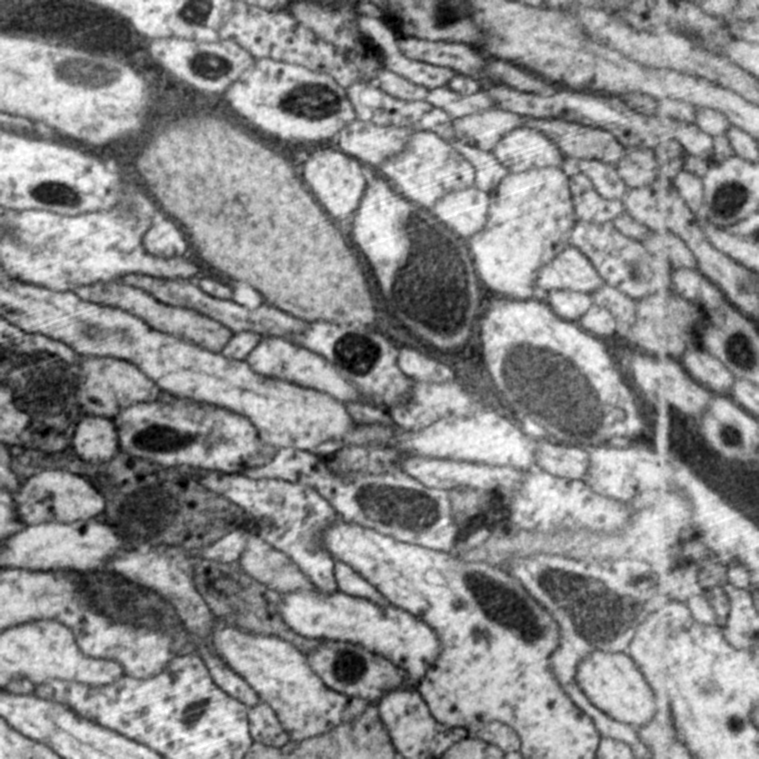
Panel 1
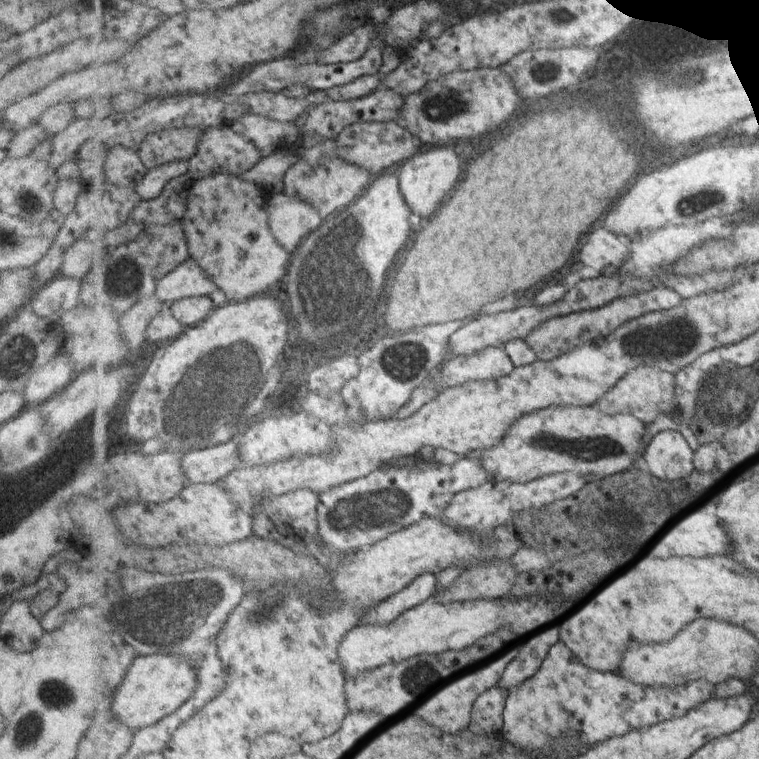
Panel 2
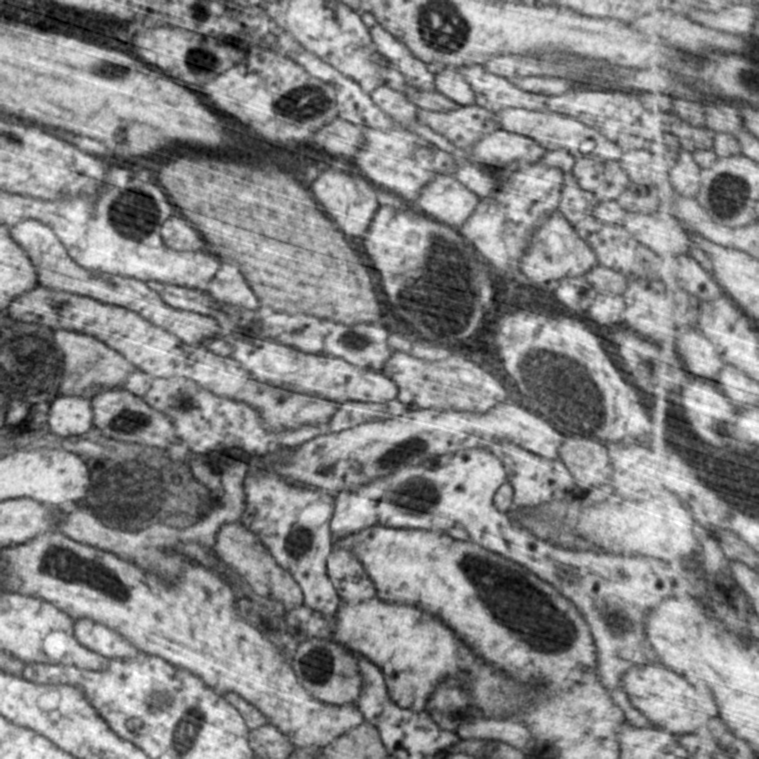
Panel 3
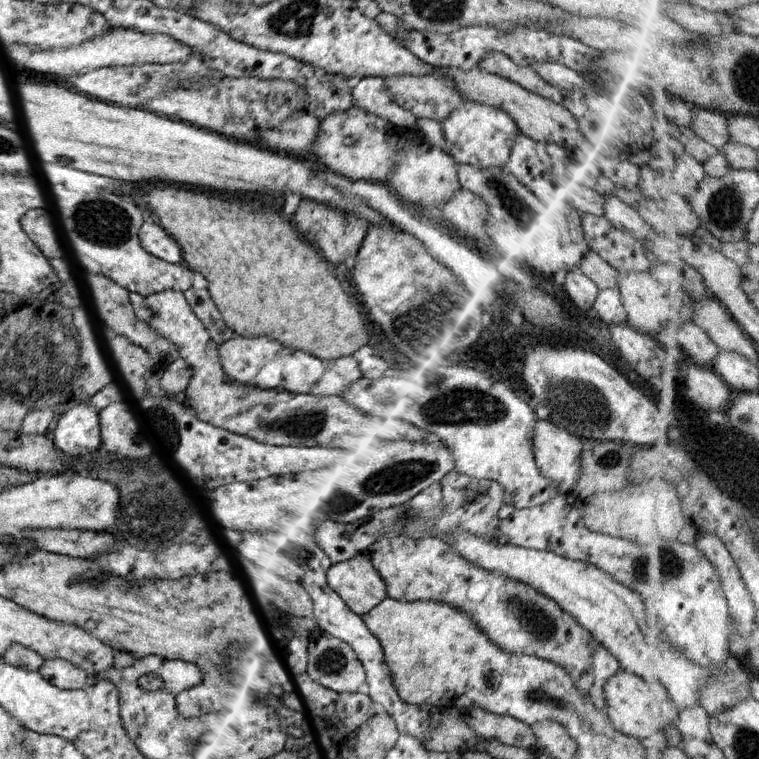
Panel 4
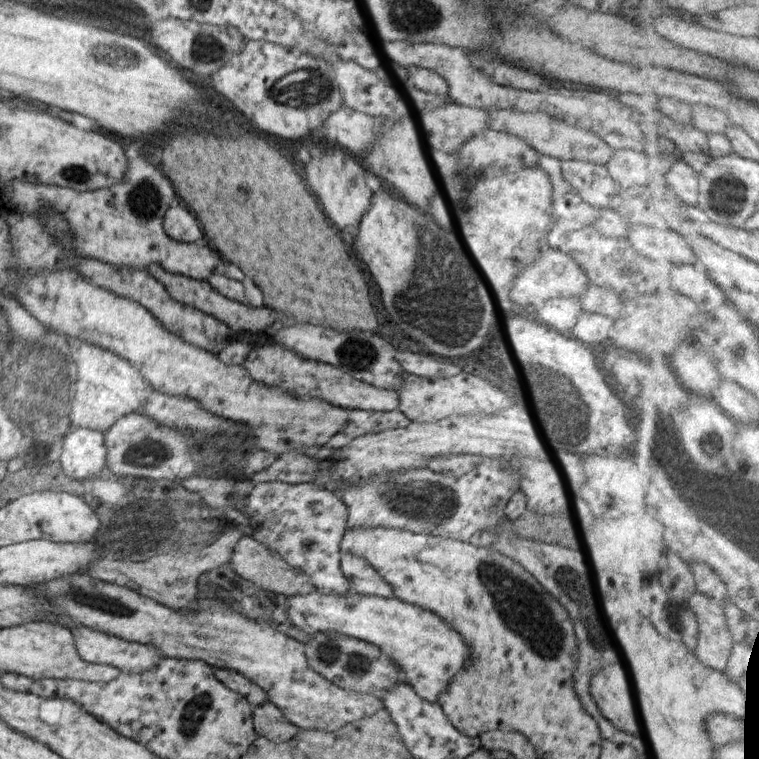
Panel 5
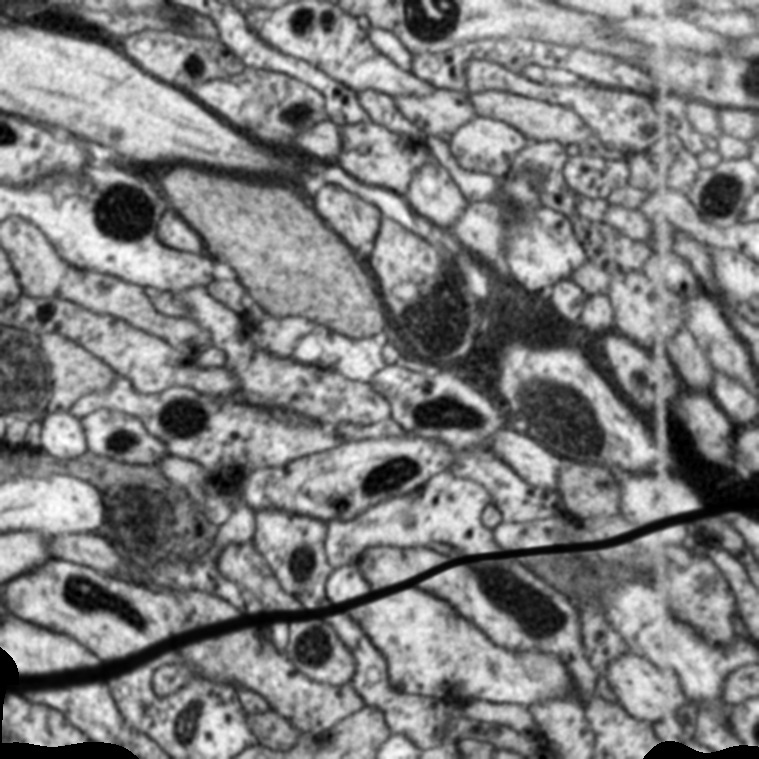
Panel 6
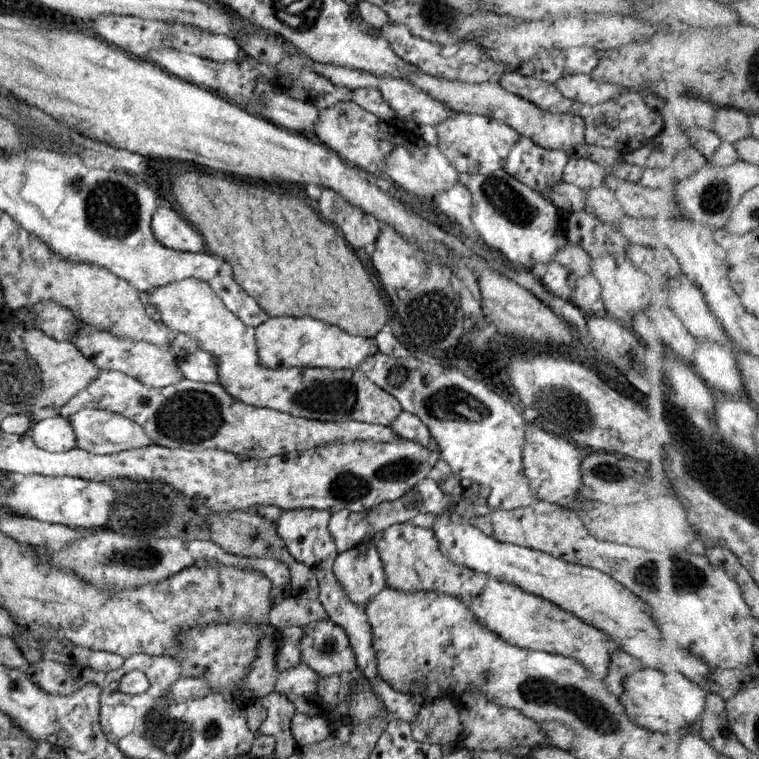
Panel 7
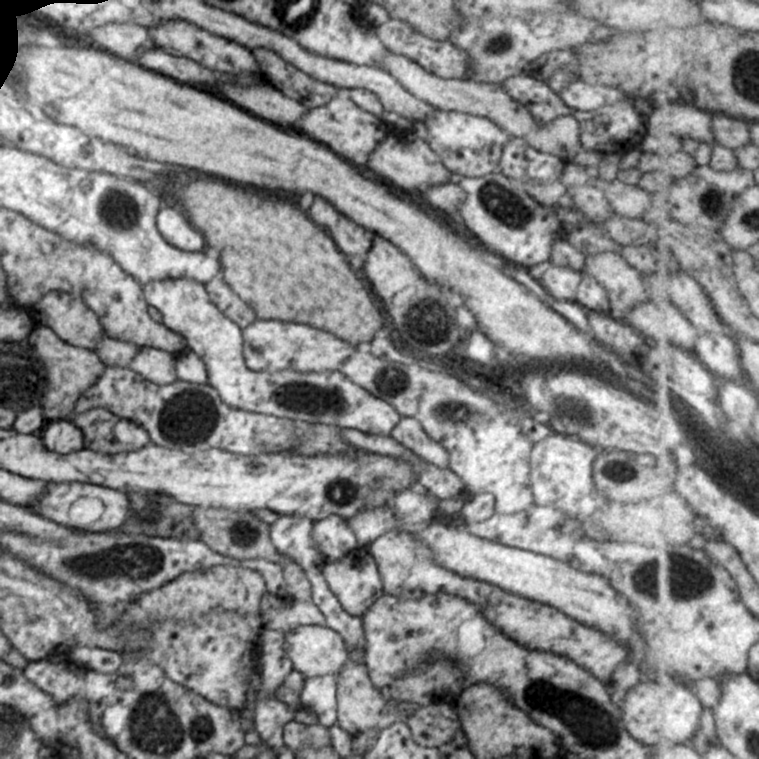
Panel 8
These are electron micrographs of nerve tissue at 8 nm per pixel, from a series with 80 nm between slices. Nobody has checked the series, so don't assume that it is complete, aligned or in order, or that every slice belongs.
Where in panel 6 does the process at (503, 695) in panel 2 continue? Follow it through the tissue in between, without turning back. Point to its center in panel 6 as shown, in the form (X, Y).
(272, 731)

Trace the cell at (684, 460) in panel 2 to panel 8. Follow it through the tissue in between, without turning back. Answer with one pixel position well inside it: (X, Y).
(64, 438)

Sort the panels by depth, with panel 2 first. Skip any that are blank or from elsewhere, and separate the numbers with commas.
2, 1, 5, 3, 6, 4, 7, 8

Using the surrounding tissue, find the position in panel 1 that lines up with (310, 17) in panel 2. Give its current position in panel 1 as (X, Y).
(449, 15)

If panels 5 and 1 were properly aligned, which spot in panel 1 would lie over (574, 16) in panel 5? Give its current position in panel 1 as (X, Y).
(592, 21)

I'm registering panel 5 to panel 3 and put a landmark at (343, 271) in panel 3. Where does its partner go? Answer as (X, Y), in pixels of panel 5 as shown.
(339, 278)

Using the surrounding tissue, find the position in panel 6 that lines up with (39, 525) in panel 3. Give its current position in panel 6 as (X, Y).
(57, 555)

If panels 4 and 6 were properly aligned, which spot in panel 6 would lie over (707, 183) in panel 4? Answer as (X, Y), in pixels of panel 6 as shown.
(701, 174)

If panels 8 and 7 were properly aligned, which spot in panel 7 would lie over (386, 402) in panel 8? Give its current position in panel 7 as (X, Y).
(391, 396)

